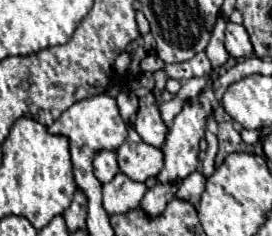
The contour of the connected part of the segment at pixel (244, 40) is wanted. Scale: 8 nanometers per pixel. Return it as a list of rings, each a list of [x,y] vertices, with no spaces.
[[[228,23],[226,25],[226,51],[234,57],[234,59],[246,59],[246,57],[252,57],[254,51],[252,51],[252,43],[248,39],[248,33],[242,25],[236,25],[236,23]]]

